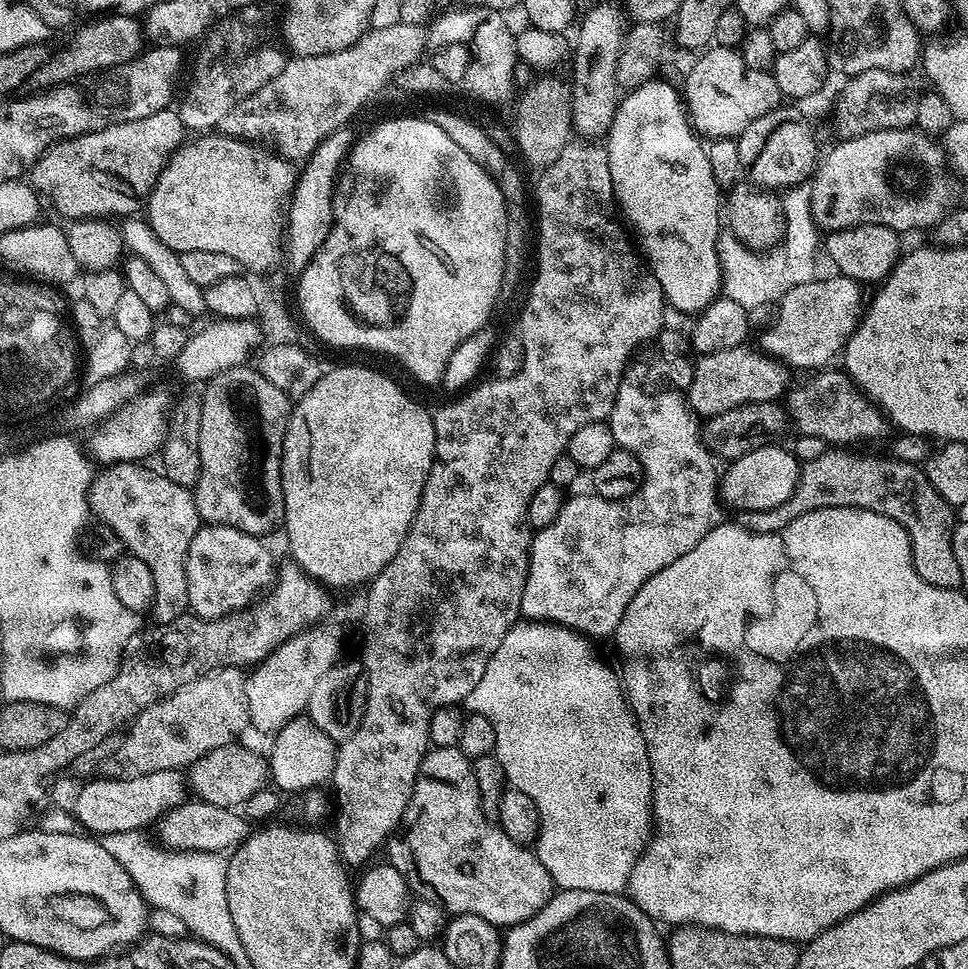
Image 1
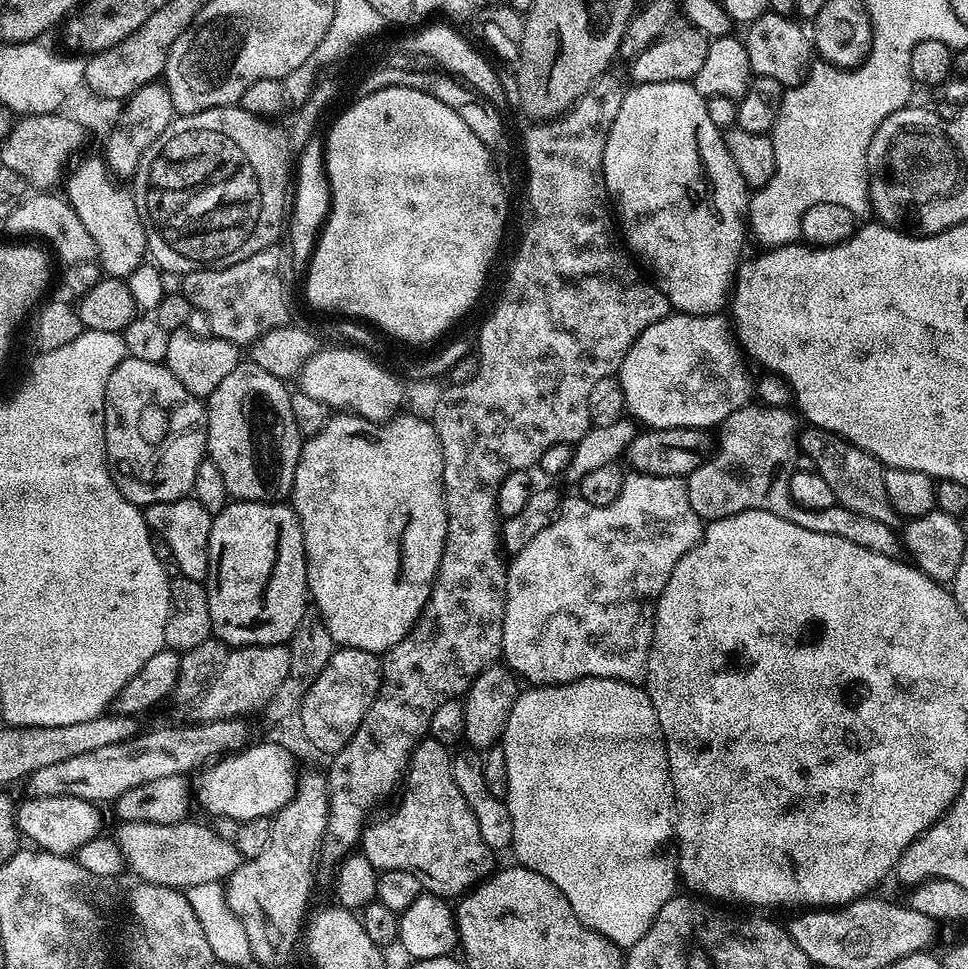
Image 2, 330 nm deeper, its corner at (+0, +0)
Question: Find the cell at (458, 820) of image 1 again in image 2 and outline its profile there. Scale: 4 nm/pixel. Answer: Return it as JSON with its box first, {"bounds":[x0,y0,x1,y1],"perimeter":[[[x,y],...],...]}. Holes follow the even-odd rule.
{"bounds":[358,738,494,898],"perimeter":[[[431,738],[421,740],[408,762],[400,805],[389,816],[371,821],[358,841],[364,847],[362,854],[380,872],[406,870],[418,878],[425,893],[445,898],[463,896],[494,871],[494,853],[482,842],[478,818],[454,782],[452,758],[449,745]]]}

